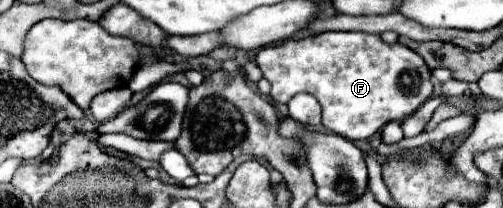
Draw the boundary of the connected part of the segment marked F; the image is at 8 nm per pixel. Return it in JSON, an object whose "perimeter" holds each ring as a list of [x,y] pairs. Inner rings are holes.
{"perimeter":[[[319,33],[305,39],[289,39],[281,45],[263,47],[257,53],[257,65],[263,77],[271,83],[271,97],[277,103],[287,103],[297,93],[311,93],[323,107],[323,127],[349,141],[369,139],[373,133],[389,121],[403,121],[407,115],[417,111],[433,93],[431,71],[425,61],[411,49],[393,43],[387,45],[379,35],[369,33]]]}

